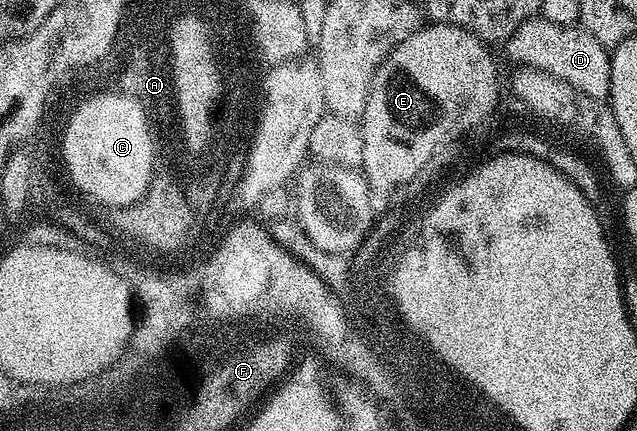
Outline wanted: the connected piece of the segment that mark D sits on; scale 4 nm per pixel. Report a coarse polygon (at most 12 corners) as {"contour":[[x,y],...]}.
{"contour":[[528,19],[504,44],[543,69],[608,100],[610,52],[578,25]]}

